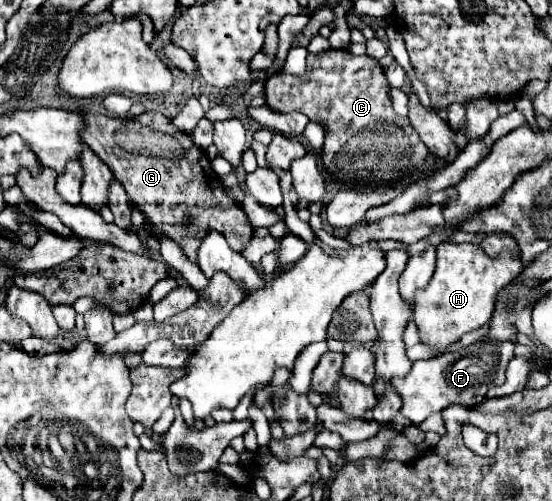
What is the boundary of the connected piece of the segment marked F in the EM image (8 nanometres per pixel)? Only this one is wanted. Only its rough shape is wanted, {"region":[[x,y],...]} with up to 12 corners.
{"region":[[479,341],[415,361],[391,385],[423,423],[475,407],[505,381],[515,343]]}

